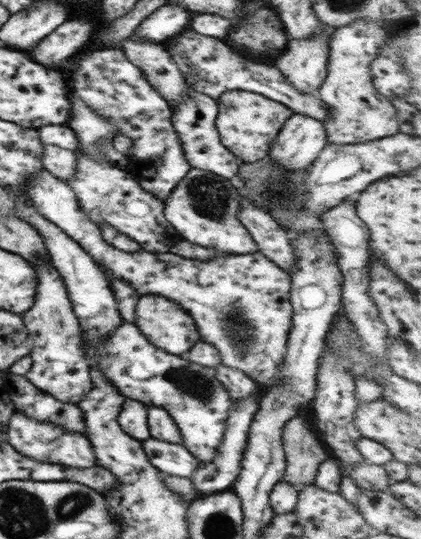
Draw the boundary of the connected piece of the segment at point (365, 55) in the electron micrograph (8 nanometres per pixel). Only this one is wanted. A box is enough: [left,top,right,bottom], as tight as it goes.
[315,19,400,144]

